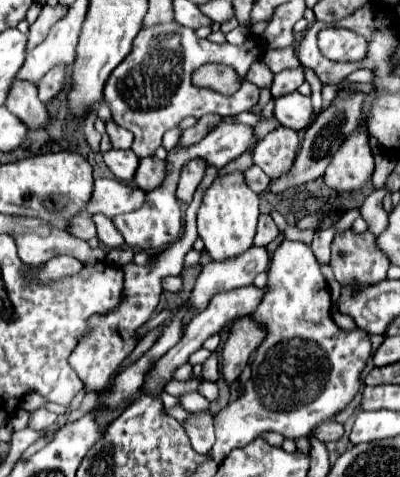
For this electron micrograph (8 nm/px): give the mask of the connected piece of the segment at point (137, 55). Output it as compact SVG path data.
M161 23L155 27L145 27L135 39L131 55L111 73L107 87L103 89L103 101L113 113L113 121L129 129L135 139L131 151L143 159L151 157L161 145L161 137L167 129L177 127L185 117L203 117L207 113L217 113L221 117L237 115L249 111L259 101L259 87L243 81L241 89L225 97L211 89L197 89L191 85L191 71L205 63L223 63L233 67L241 77L247 75L251 63L265 53L265 43L257 35L249 35L243 45L217 45L207 39L199 39L193 29L179 23Z

